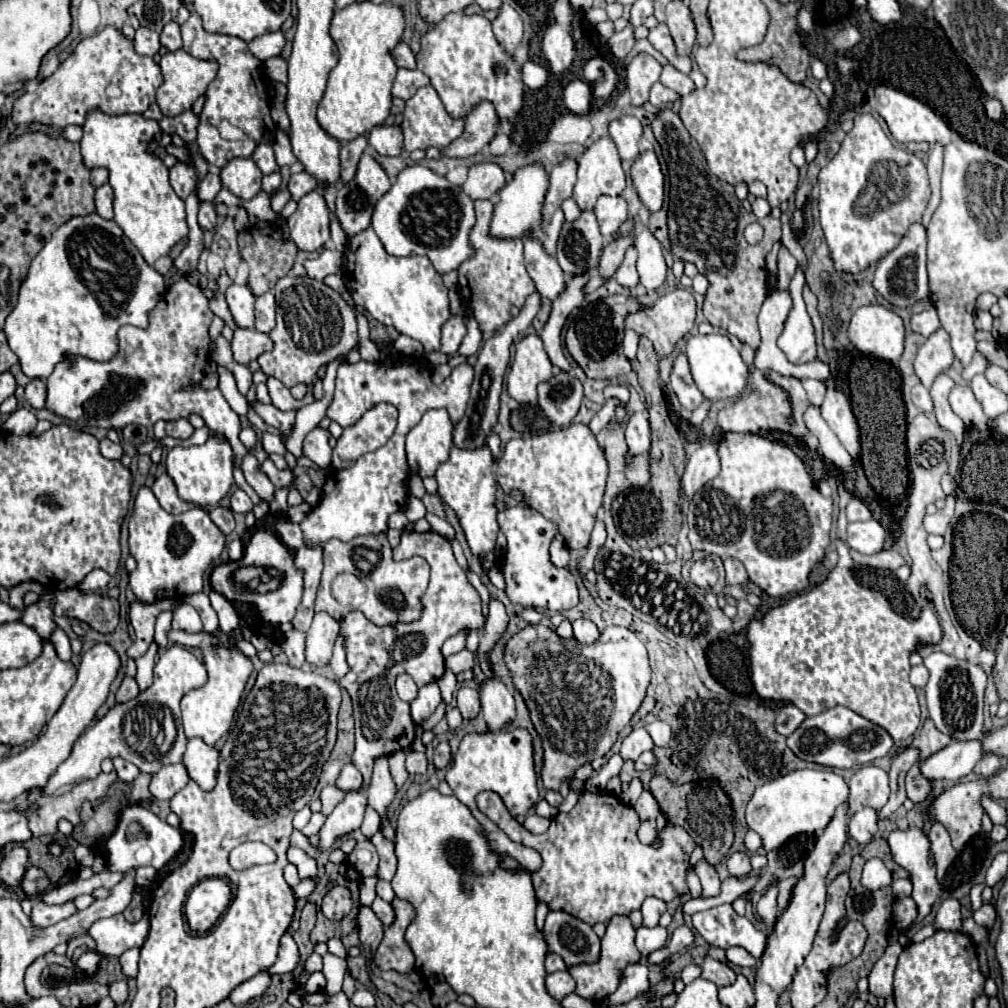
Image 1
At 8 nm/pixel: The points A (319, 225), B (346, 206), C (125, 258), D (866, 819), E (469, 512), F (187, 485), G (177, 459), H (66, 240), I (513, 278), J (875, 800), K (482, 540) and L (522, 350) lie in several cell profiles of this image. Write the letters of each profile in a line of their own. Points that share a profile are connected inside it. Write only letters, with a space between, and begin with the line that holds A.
A
B
C H
D
E K
F G
I
J
L

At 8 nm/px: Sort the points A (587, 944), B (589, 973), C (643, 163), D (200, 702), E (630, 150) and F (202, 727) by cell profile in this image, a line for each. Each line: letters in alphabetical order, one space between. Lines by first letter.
A
B
C
D F
E

